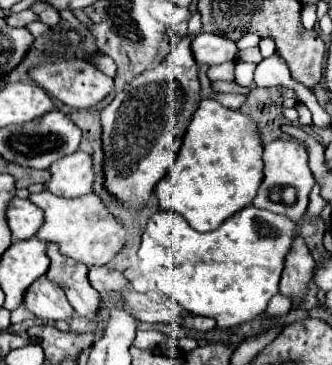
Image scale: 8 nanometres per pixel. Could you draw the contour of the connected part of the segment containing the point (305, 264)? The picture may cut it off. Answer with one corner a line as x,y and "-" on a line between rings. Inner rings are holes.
297,235
285,257
285,269
281,273
279,291
283,295
289,295
293,301
299,301
305,295
305,291
309,289
313,267
315,267
315,261
313,261
305,241
301,239
301,235

